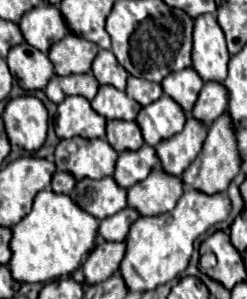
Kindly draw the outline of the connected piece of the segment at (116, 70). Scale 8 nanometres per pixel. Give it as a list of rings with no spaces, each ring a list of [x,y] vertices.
[[[108,49],[98,51],[98,55],[92,63],[92,73],[94,73],[94,77],[98,79],[100,85],[114,85],[120,91],[126,89],[128,71],[118,63],[116,55]]]

